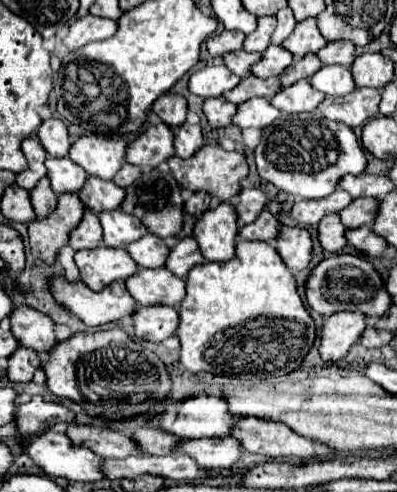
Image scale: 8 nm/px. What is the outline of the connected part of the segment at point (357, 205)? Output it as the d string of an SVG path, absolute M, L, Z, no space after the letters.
M359 197L351 203L351 207L347 207L347 211L341 211L339 215L347 229L357 229L363 225L373 225L377 213L379 213L377 197Z

